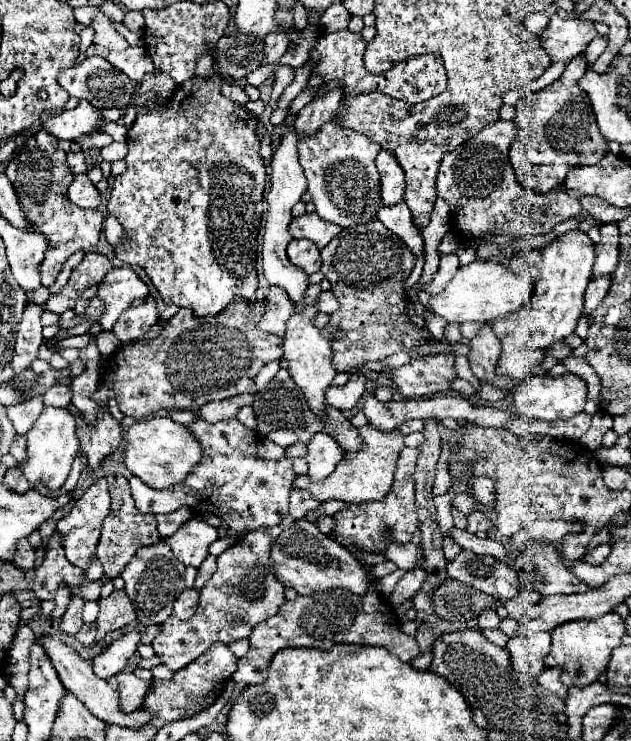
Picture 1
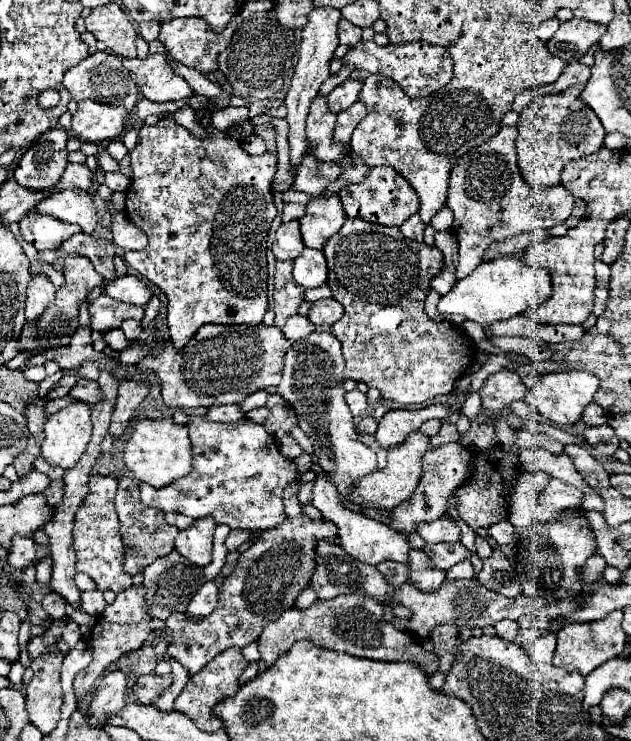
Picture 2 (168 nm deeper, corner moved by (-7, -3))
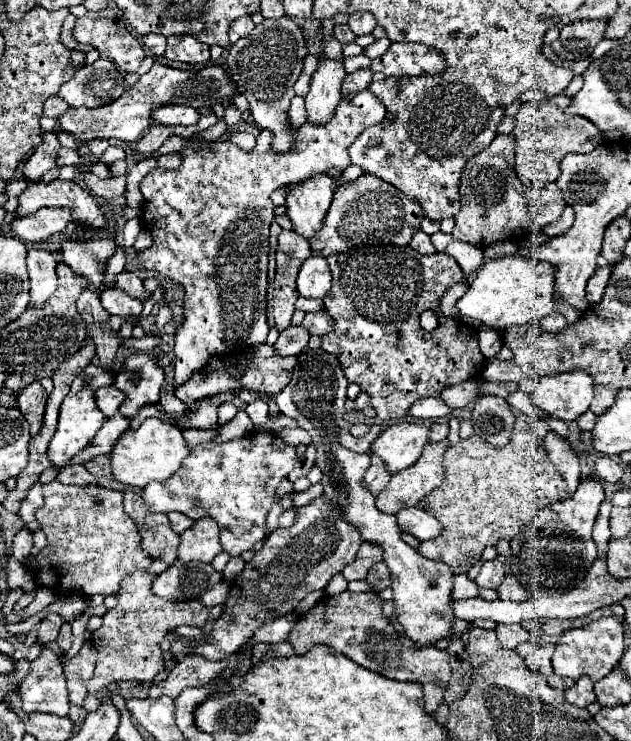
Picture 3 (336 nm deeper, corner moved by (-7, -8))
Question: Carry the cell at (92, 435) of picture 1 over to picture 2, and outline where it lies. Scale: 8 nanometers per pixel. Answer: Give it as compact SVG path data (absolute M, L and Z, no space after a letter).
M124 379L120 383L118 401L116 401L116 407L114 407L114 413L112 413L112 423L110 423L110 429L108 429L110 435L120 437L126 431L132 413L146 399L146 395L148 395L148 385L144 381Z

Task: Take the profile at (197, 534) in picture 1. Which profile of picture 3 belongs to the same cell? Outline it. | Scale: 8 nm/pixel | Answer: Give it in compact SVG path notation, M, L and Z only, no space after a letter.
M200 518L194 522L190 530L182 534L182 544L178 548L178 558L182 562L212 562L212 558L222 552L220 540L218 540L220 528L212 518Z

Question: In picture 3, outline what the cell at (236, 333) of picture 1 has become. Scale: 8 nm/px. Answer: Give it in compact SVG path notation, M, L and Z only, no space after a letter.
M270 344L250 346L250 348L244 348L238 352L218 354L214 358L208 358L208 362L202 370L194 372L188 382L180 384L174 390L174 396L180 398L186 408L192 408L194 404L198 404L204 398L214 398L214 396L226 394L226 392L248 390L248 392L278 394L286 386L286 382L290 382L290 374L294 370L294 366L296 366L296 356L280 356L280 354L276 354L276 348Z

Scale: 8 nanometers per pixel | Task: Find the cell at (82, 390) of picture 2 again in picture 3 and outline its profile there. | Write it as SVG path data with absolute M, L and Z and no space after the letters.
M106 386L96 390L96 406L104 416L116 414L118 406L124 402L124 394L116 386Z

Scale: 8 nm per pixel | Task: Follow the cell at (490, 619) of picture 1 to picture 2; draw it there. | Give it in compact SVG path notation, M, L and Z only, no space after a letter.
M498 621L496 625L496 633L498 633L498 637L502 637L502 639L506 639L506 641L514 641L514 637L518 635L518 629L520 629L520 625L516 623L516 621Z

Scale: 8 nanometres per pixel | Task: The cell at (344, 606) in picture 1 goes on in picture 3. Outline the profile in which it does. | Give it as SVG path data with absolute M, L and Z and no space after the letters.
M342 592L334 598L324 598L318 606L314 606L310 612L300 616L294 624L294 628L288 634L288 642L294 646L294 654L302 656L316 644L332 646L336 652L348 656L356 664L378 672L386 678L394 680L412 680L420 682L424 686L424 700L426 700L426 712L434 714L436 706L442 700L444 688L450 680L450 664L446 650L440 650L436 646L424 646L420 650L412 650L402 646L400 636L394 632L392 624L382 614L384 600L376 592L356 594L356 592Z

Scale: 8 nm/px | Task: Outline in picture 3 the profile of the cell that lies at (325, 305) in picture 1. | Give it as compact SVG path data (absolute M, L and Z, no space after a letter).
M326 310L306 312L306 318L304 318L302 326L314 336L324 336L334 328L334 318Z

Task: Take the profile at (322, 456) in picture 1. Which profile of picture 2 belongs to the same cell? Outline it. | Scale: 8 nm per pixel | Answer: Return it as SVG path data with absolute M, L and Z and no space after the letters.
M320 473L314 481L314 499L312 505L316 509L320 509L322 517L328 521L334 521L340 529L340 547L354 559L366 563L366 565L378 565L382 561L400 561L400 563L408 563L408 551L410 545L406 541L406 537L394 529L390 529L384 523L378 523L370 517L364 517L360 513L350 513L348 509L342 509L342 503L338 501L338 493L334 493L334 485L330 485L330 481L326 481L326 475Z

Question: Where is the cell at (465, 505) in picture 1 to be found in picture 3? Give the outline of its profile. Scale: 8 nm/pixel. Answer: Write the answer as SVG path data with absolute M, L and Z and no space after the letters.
M520 418L506 446L494 446L472 436L450 446L443 463L445 480L424 498L424 506L442 522L444 532L436 540L422 542L418 552L430 560L450 564L454 574L468 572L486 546L496 546L500 538L512 540L534 518L536 510L566 498L566 484L556 466L548 462L544 440Z

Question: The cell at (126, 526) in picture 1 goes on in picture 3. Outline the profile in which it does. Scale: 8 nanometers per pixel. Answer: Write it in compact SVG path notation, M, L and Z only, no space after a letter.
M124 492L124 510L134 520L140 532L140 546L154 560L172 564L176 560L176 550L180 546L180 534L170 528L166 514L154 514L146 508L138 492Z

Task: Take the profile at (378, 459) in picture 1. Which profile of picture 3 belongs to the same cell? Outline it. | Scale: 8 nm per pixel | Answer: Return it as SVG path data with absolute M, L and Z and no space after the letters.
M442 440L442 442L428 442L424 446L424 452L422 456L418 458L418 462L398 474L394 474L388 482L388 486L376 496L376 506L378 510L382 510L384 514L396 514L398 510L406 508L406 506L418 506L430 490L438 488L444 480L444 466L442 466L442 454L446 452L448 448L448 442Z

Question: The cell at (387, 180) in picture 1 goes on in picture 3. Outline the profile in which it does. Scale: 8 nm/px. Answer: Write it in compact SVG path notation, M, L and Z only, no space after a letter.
M364 174L336 188L332 206L326 214L324 228L314 238L310 238L310 248L312 254L328 256L330 252L344 252L350 250L352 246L362 246L362 244L406 246L412 234L418 230L422 218L424 214L416 200L410 200L388 182Z

